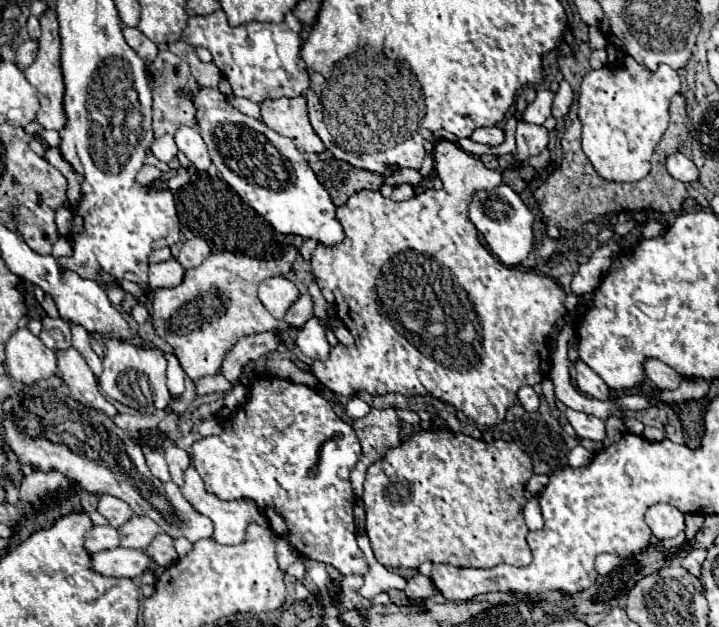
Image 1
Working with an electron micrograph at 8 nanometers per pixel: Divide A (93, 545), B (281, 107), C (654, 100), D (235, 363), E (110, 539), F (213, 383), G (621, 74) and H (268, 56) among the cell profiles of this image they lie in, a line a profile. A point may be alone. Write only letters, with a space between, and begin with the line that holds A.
A E
B
C G
D
F
H

